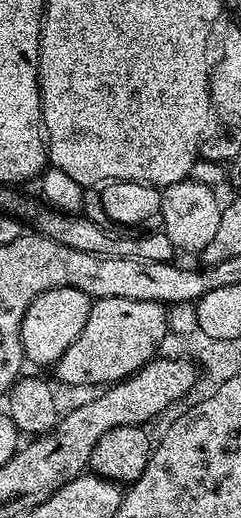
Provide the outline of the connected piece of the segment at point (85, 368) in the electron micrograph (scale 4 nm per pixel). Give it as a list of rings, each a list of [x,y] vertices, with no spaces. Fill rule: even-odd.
[[[98,298],[93,301],[86,328],[62,352],[54,364],[55,381],[65,386],[104,388],[124,381],[157,357],[164,337],[169,333],[168,312],[163,302]]]

